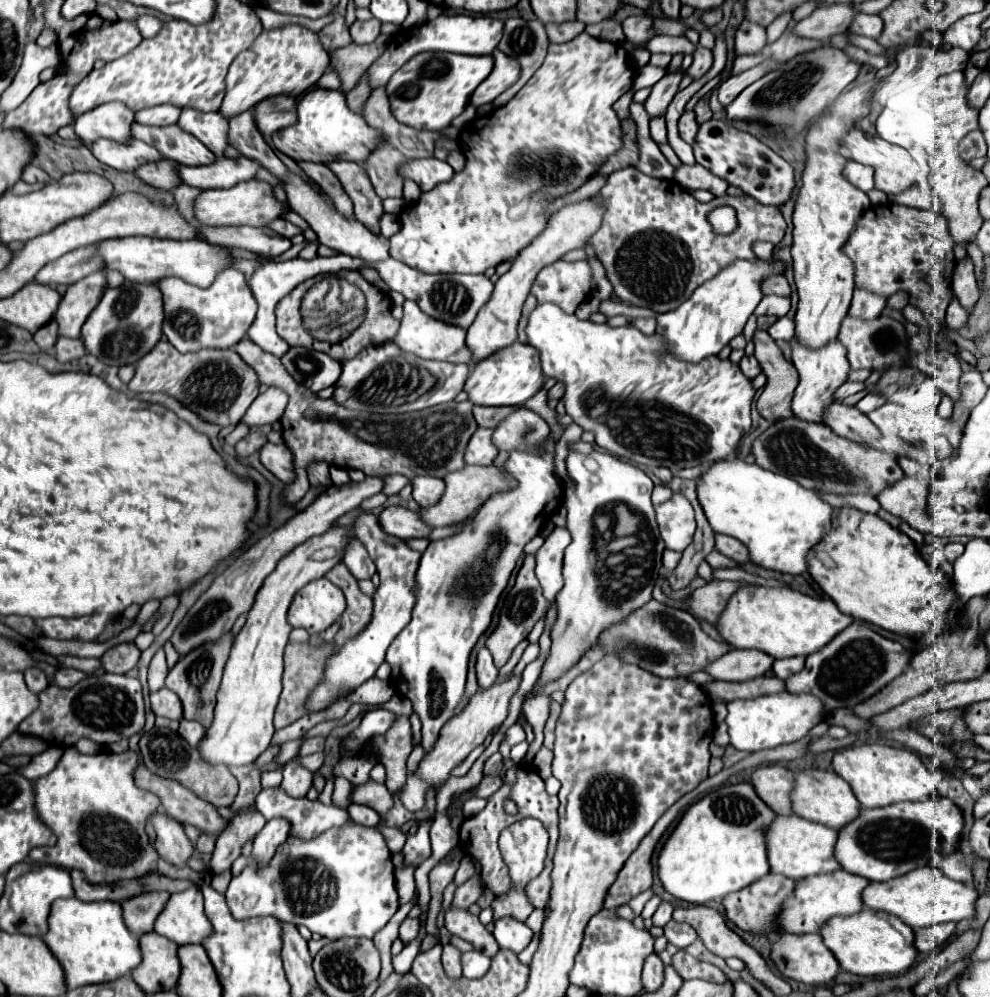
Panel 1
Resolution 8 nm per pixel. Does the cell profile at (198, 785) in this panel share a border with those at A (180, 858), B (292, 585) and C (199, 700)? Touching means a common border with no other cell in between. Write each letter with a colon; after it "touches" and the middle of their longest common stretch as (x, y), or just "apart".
A: apart
B: touches (208, 762)
C: apart

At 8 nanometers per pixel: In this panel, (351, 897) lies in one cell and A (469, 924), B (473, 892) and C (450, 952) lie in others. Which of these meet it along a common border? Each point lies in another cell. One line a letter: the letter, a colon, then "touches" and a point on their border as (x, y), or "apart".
A: apart
B: apart
C: apart

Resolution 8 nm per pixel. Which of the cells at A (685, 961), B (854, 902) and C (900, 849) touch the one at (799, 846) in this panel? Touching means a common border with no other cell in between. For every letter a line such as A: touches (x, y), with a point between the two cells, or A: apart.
A: apart
B: touches (818, 875)
C: touches (834, 850)

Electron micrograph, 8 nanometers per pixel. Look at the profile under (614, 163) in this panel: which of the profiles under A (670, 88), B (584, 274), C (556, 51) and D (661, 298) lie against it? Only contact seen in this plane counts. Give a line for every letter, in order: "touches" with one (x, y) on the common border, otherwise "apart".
A: apart
B: apart
C: touches (617, 149)
D: touches (622, 168)

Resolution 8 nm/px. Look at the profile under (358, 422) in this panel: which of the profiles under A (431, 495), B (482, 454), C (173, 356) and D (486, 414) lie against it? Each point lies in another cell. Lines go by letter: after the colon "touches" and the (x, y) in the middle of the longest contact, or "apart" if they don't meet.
A: touches (429, 476)
B: touches (467, 445)
C: touches (247, 364)
D: touches (474, 417)

